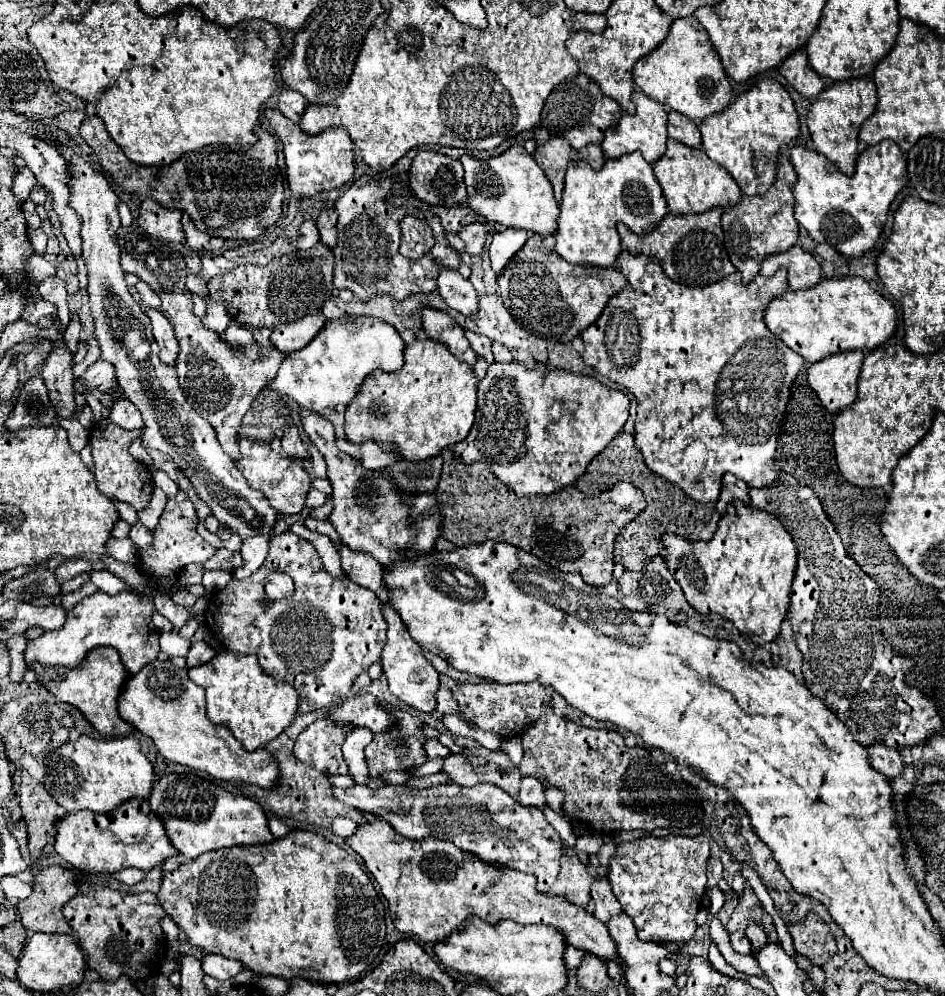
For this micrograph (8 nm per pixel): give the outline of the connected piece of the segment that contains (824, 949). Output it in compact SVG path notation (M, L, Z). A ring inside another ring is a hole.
M814 911L806 915L802 923L788 925L788 933L794 941L794 953L810 959L812 965L824 967L824 963L838 951L830 927Z

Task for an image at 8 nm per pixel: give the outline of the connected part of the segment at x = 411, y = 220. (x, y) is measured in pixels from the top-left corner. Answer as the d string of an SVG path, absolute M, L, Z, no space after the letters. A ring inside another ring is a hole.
M407 215L400 221L402 243L400 253L410 259L420 259L434 247L432 229L424 219Z

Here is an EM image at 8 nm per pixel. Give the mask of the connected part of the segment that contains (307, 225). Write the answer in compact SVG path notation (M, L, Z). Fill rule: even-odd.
M304 221L300 225L300 235L298 235L298 249L306 251L312 249L320 243L320 233L316 227L316 221Z

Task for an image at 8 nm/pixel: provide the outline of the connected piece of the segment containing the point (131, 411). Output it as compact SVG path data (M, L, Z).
M126 397L114 401L114 407L110 409L110 417L108 419L112 423L116 423L118 427L124 427L124 429L140 429L142 427L140 411Z

